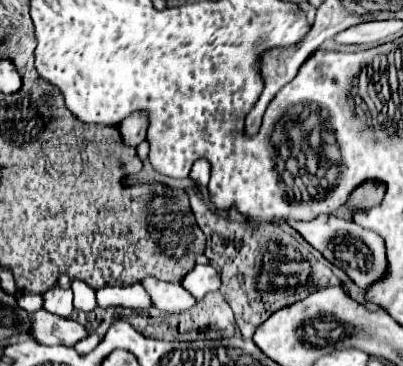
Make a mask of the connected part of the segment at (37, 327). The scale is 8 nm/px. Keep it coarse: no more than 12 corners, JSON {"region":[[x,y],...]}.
{"region":[[33,314],[33,336],[45,346],[75,346],[89,336],[71,318]]}

